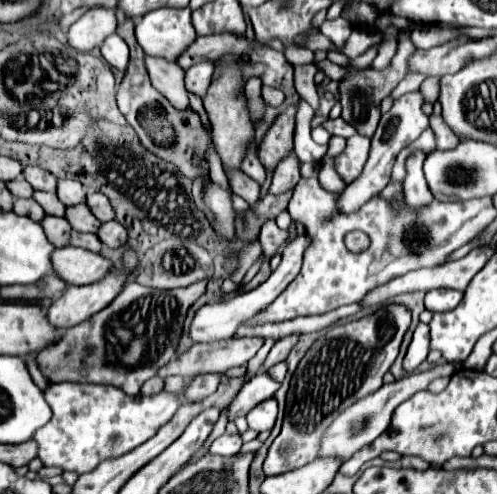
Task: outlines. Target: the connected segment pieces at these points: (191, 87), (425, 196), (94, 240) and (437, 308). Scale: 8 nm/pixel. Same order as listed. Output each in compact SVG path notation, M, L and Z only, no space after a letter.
M204 60L202 64L194 64L192 68L188 68L186 70L186 90L202 96L202 92L206 92L212 80L212 72L214 72L212 60Z
M414 150L406 160L406 178L404 178L404 198L410 206L420 208L422 204L428 204L434 196L426 184L422 164L426 160L426 152Z
M72 230L72 246L80 246L84 250L90 250L90 252L100 252L102 250L102 242L96 234L82 234L82 232L74 232Z
M430 290L426 292L426 310L430 312L448 312L452 310L460 300L462 300L464 292L460 290Z

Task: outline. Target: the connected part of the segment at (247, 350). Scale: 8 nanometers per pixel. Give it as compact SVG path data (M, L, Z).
M264 338L254 340L222 340L212 344L194 344L186 352L172 358L166 366L158 368L158 376L166 378L170 374L196 376L206 372L226 372L234 366L246 366L250 358L262 348Z

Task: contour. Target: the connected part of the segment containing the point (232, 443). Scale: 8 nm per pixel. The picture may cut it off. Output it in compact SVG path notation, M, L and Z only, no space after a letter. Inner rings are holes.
M222 434L220 438L216 438L210 446L210 452L212 454L220 454L220 456L236 456L242 448L242 438L240 434Z

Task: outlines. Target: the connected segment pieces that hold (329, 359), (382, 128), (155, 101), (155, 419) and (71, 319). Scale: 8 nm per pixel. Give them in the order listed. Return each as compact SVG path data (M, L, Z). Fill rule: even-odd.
M392 304L360 320L338 324L326 330L326 334L314 342L290 380L282 432L272 442L268 458L264 460L266 476L300 468L316 458L318 440L330 426L330 420L334 420L342 408L348 408L362 396L382 386L382 376L394 364L408 326L410 312L404 306Z
M412 92L412 94L404 94L402 98L398 98L392 104L392 110L382 114L380 124L376 134L372 136L372 148L370 148L370 158L362 170L362 174L350 182L346 186L346 190L340 194L342 196L342 212L352 212L358 210L362 204L366 204L366 200L370 200L372 196L376 196L378 192L382 192L382 188L390 182L392 176L392 166L394 166L394 158L396 154L406 148L408 144L412 144L426 128L430 128L428 116L422 112L422 94L420 92Z
M130 18L120 20L116 32L126 40L130 46L130 62L124 74L124 80L118 90L118 108L128 120L128 124L136 130L142 146L158 156L164 162L174 164L186 178L194 180L200 174L210 172L210 162L208 162L208 144L210 144L210 130L204 126L200 114L192 108L178 110L174 108L150 82L148 72L142 62L142 46L136 42L134 36L134 22ZM194 158L200 158L200 164L194 164Z
M78 382L48 384L44 398L52 408L52 420L34 434L38 458L44 466L58 466L79 476L92 471L100 462L124 456L150 440L182 406L180 394L160 392L156 396L134 398L114 386Z
M110 272L106 280L88 286L70 286L46 310L48 322L58 330L68 330L96 312L104 310L122 290L126 274Z

